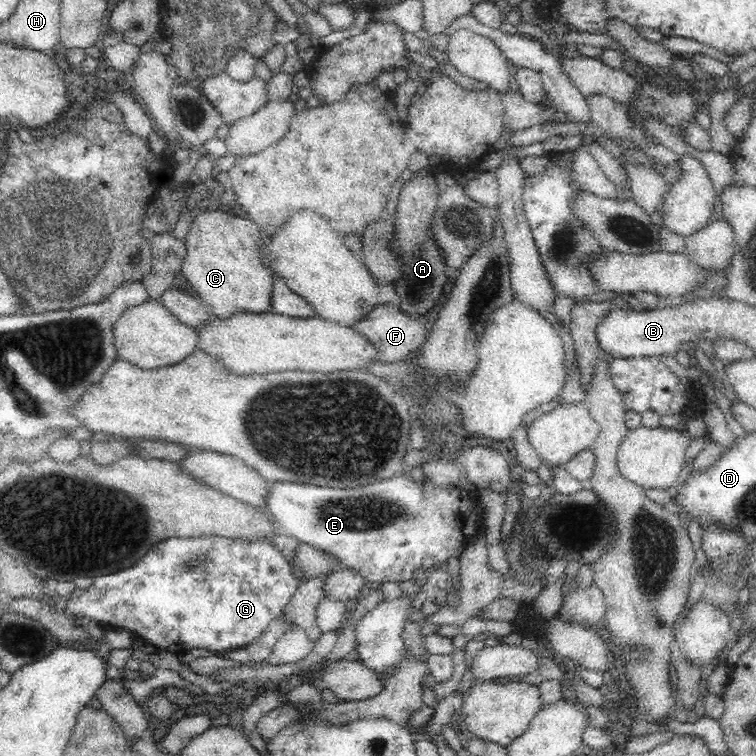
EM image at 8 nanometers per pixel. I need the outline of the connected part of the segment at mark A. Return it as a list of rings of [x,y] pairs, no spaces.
[[[424,170],[419,175],[412,175],[411,181],[403,186],[397,200],[393,218],[394,236],[389,241],[389,249],[399,262],[399,275],[393,280],[393,285],[400,302],[398,308],[410,316],[428,314],[434,308],[434,302],[440,300],[444,286],[448,284],[444,253],[442,247],[436,244],[432,228],[438,192],[435,178]]]

